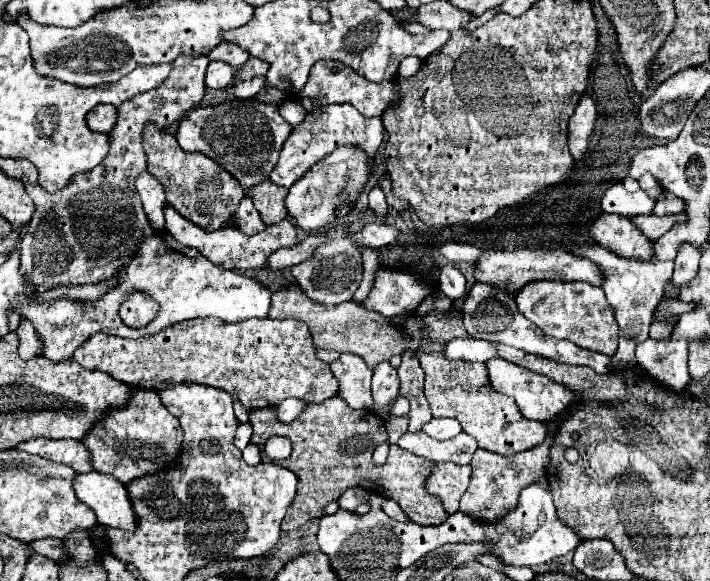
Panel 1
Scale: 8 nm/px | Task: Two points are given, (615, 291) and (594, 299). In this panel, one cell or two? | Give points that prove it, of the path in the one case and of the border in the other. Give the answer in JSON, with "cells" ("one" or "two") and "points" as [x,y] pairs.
{"cells":"two","points":[[601,287],[610,307],[614,310],[614,317],[619,327],[619,345],[616,353],[611,358]]}

